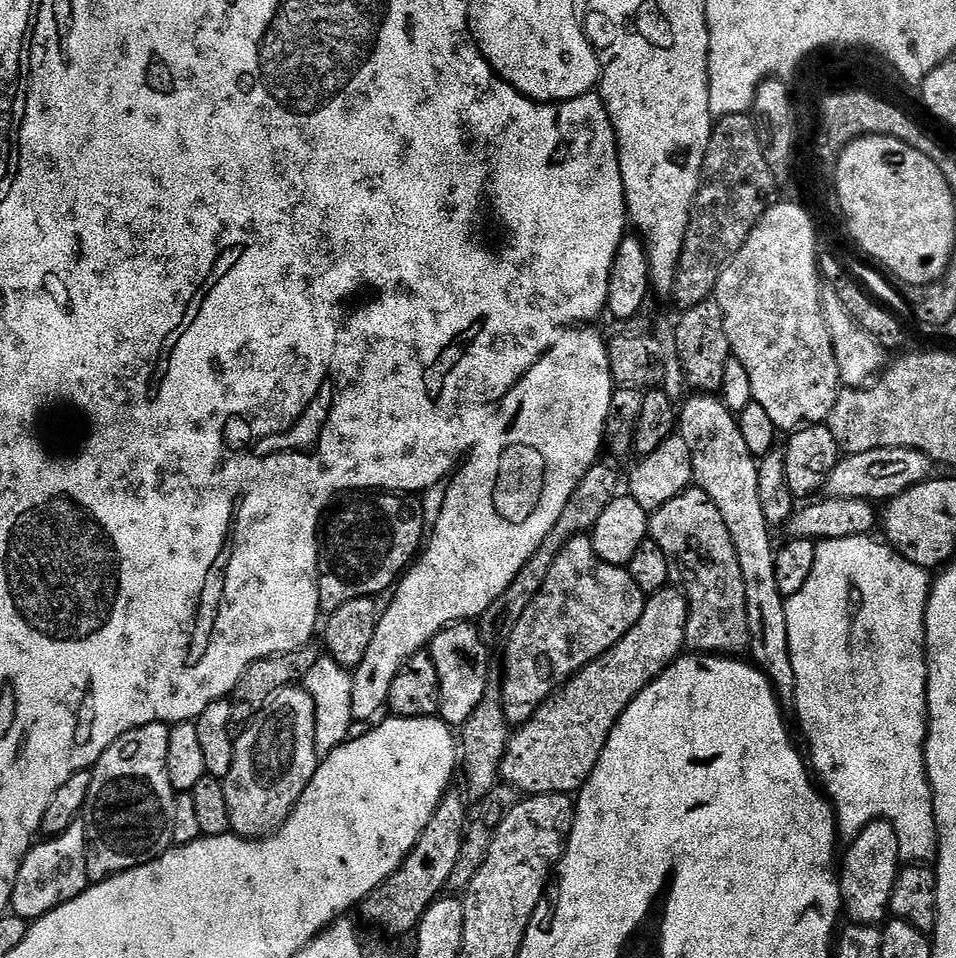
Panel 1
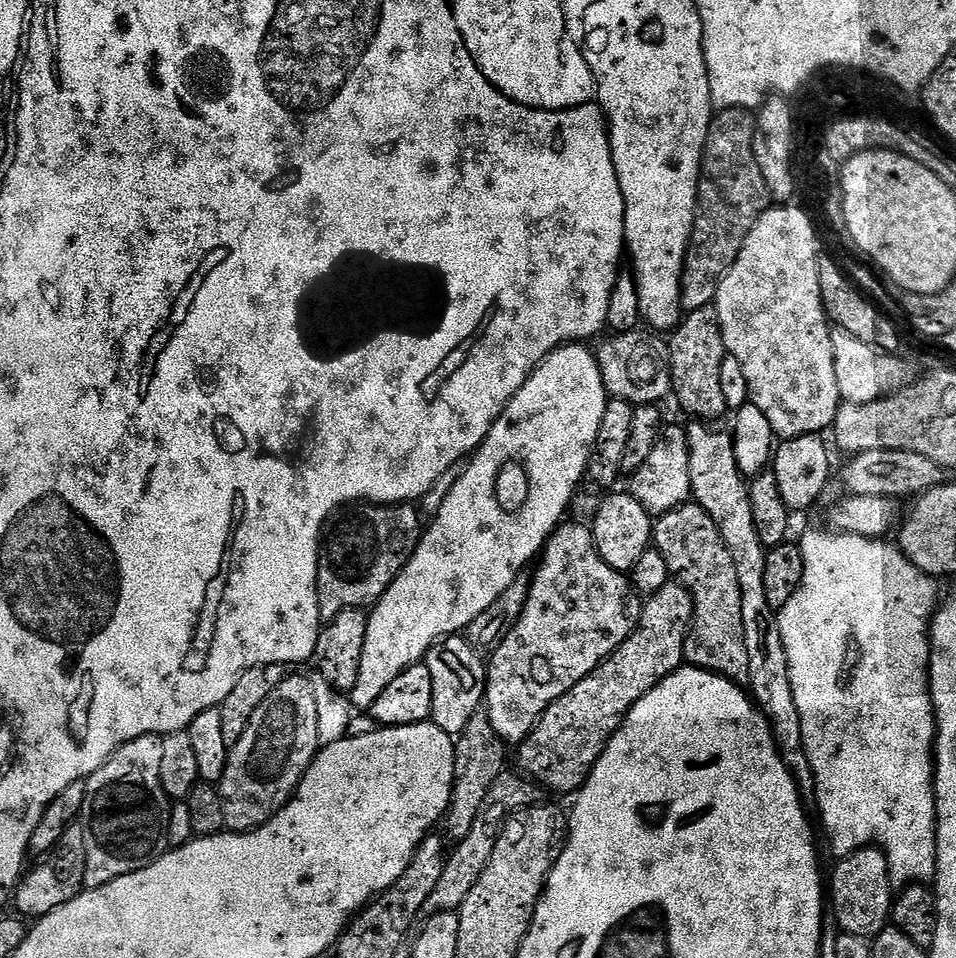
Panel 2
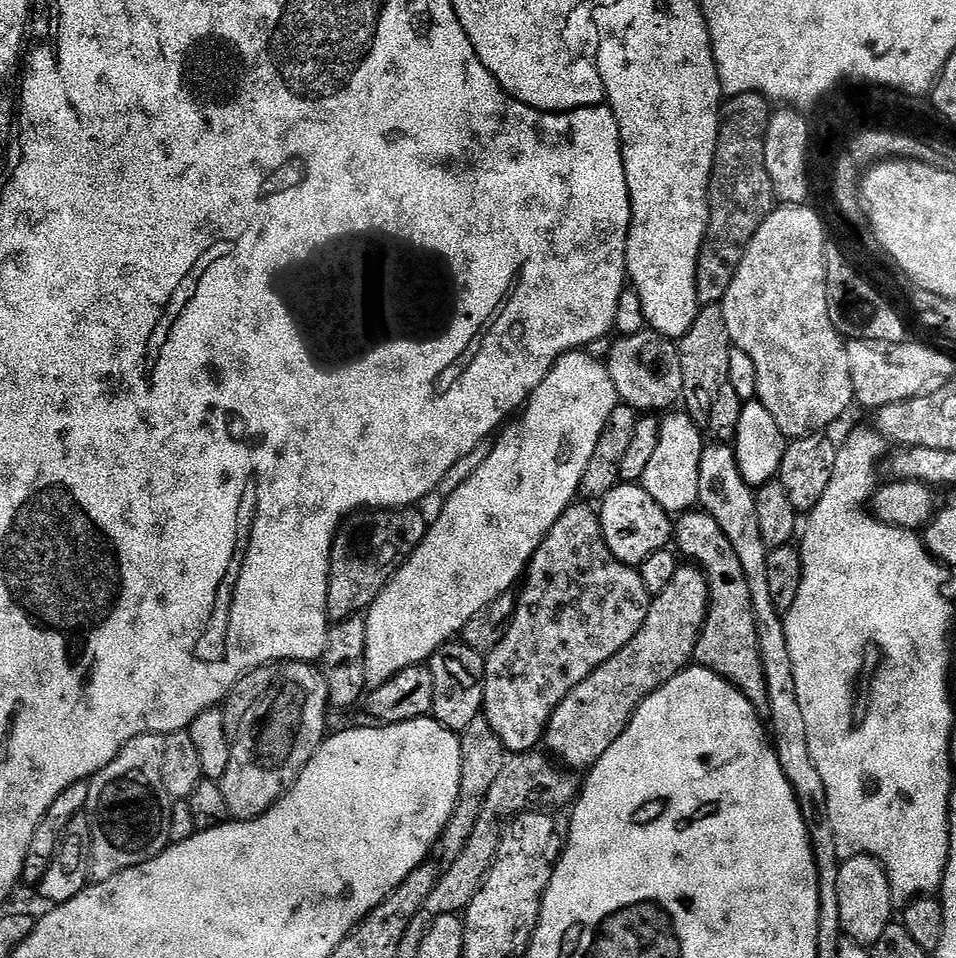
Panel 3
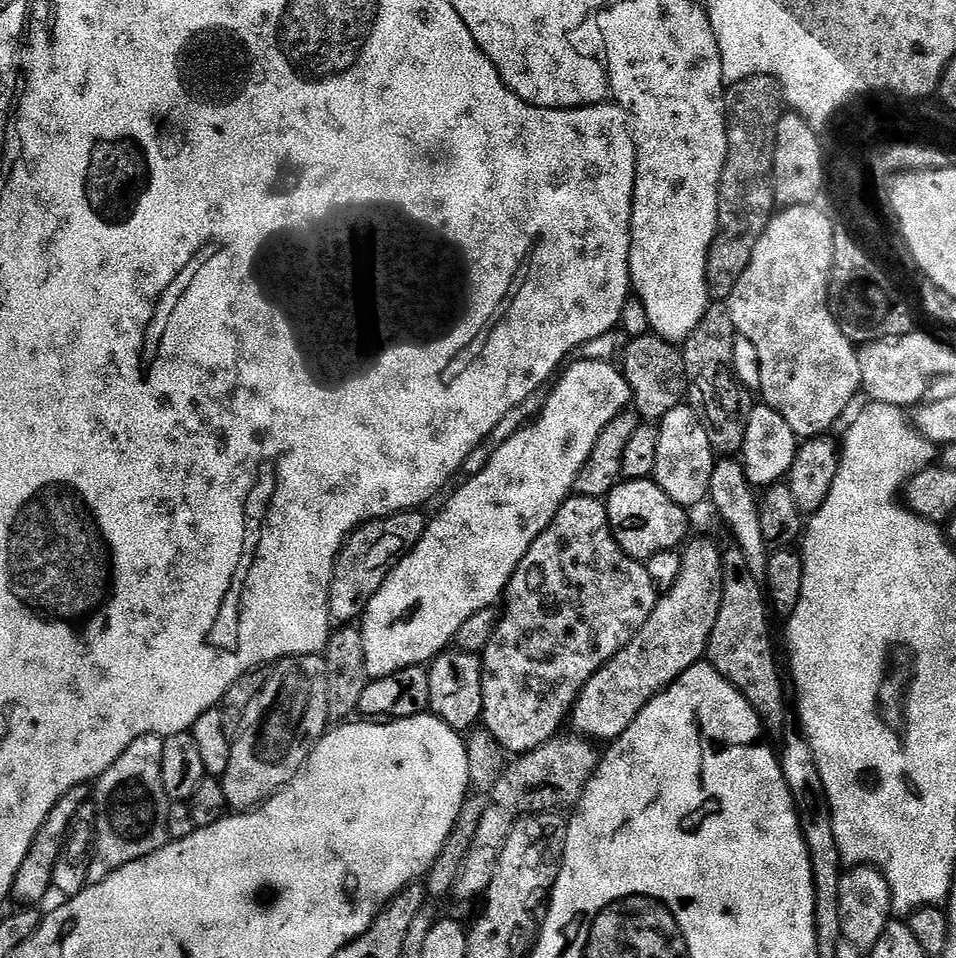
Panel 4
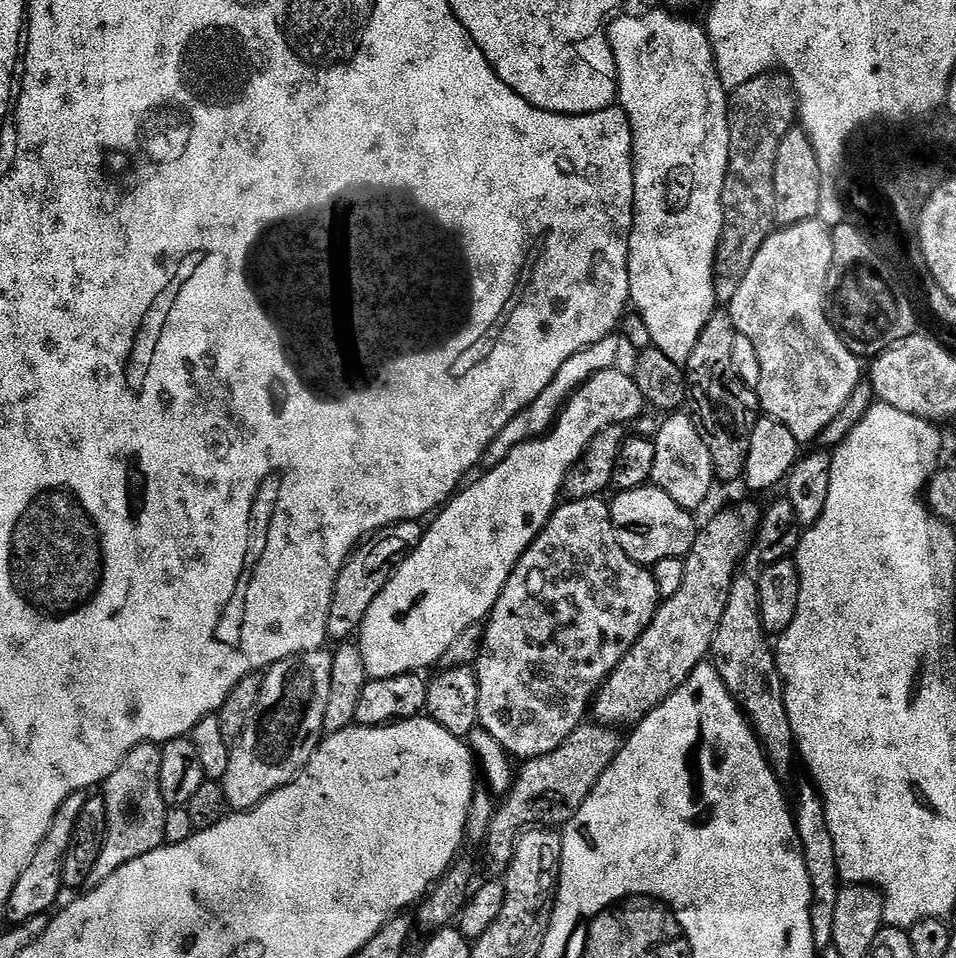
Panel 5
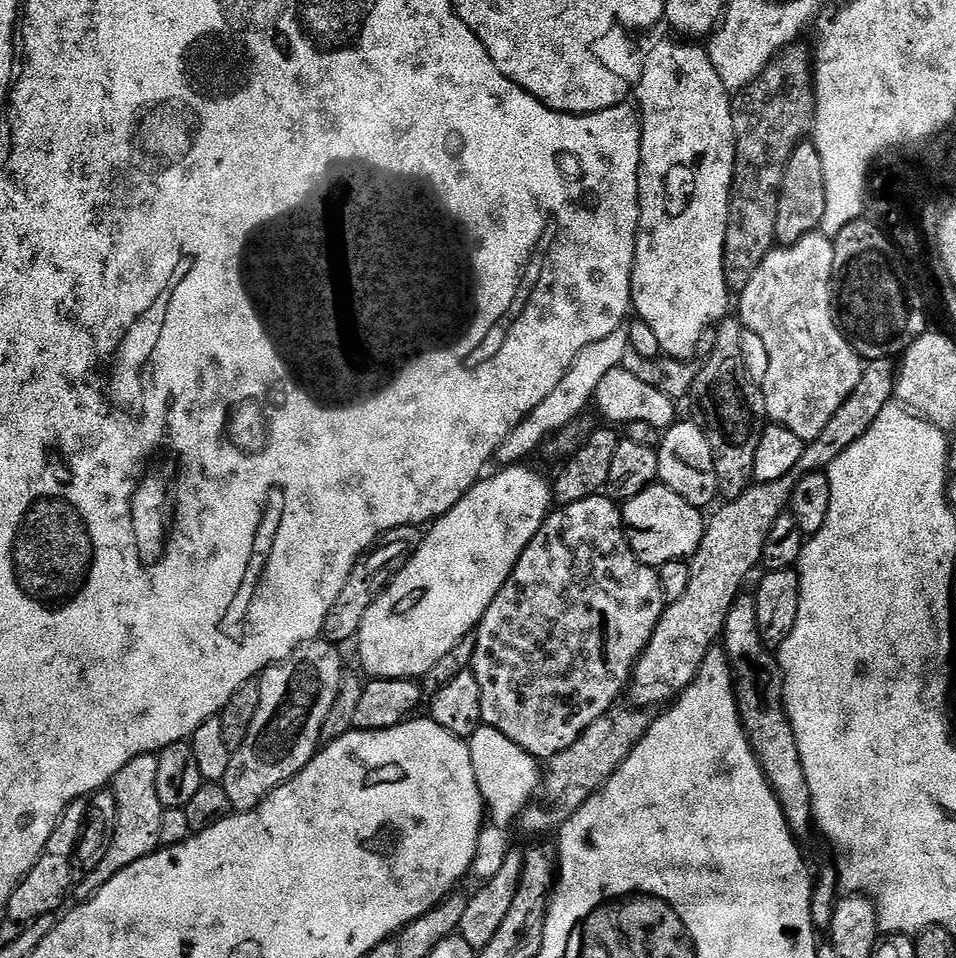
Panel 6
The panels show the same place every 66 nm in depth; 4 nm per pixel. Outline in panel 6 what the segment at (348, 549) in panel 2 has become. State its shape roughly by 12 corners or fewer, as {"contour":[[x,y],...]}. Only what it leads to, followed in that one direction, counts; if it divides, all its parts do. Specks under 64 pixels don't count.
{"contour":[[415,524],[390,530],[356,563],[326,614],[323,639],[360,635],[366,610],[423,540]]}

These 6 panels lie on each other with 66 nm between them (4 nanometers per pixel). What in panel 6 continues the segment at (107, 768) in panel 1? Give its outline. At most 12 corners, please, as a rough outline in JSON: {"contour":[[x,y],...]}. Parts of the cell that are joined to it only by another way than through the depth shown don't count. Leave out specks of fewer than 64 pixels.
{"contour":[[158,755],[126,762],[110,785],[114,838],[79,877],[89,900],[114,874],[161,847]]}

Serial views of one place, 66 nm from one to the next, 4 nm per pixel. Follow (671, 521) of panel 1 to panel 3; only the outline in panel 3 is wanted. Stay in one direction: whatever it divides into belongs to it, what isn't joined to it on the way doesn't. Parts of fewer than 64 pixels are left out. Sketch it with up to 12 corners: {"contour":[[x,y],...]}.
{"contour":[[708,512],[674,544],[708,583],[695,663],[767,709],[750,586]]}

